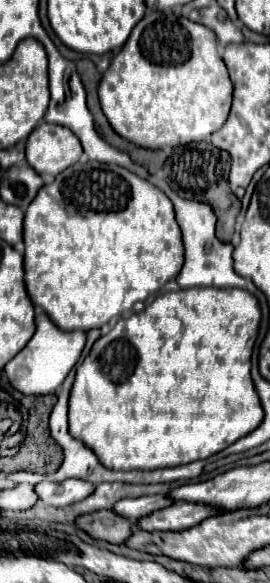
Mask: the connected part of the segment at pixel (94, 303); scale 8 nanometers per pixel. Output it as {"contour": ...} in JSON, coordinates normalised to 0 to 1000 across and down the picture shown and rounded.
{"contour":[[[285,278],[263,288],[233,292],[189,316],[159,319],[137,340],[115,346],[115,353],[93,364],[93,391],[85,391],[85,408],[100,408],[100,436],[93,436],[93,491],[100,501],[122,515],[122,521],[152,525],[181,545],[226,563],[226,566],[337,566],[337,563],[374,563],[396,556],[411,545],[478,539],[507,518],[537,518],[581,497],[596,497],[626,480],[656,477],[670,460],[678,460],[678,401],[648,374],[648,357],[641,346],[611,336],[604,326],[567,319],[559,312],[515,305],[507,298],[478,295],[456,285],[433,281],[367,281],[367,278]]]}

